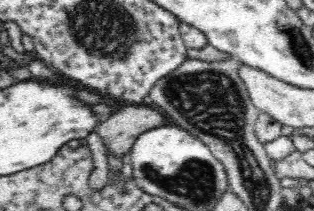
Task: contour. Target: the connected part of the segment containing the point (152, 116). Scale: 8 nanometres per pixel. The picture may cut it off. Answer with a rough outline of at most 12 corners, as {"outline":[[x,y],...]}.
{"outline":[[146,105],[124,106],[96,132],[107,155],[122,159],[139,135],[164,126]]}

